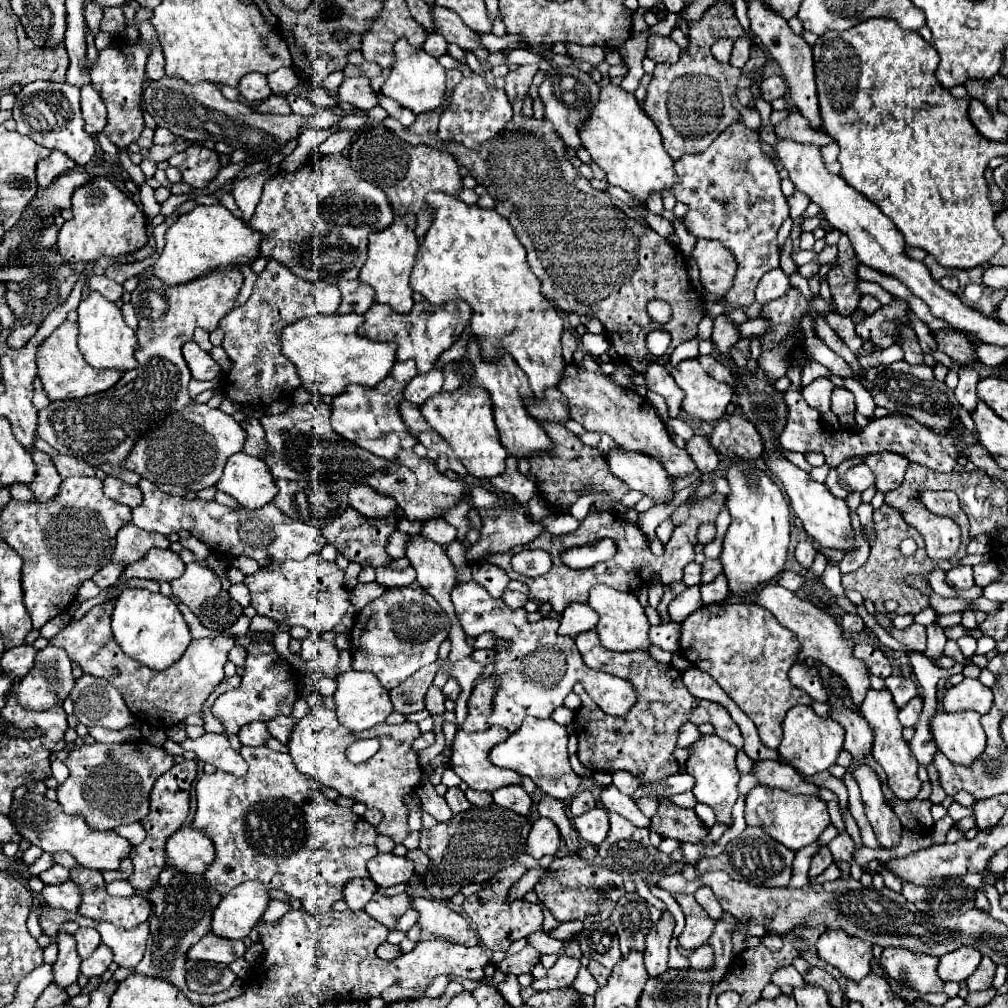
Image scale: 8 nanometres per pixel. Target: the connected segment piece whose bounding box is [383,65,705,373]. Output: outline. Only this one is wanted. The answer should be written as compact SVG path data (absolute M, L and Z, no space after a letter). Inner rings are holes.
M537 65L517 67L515 71L507 73L505 89L507 89L507 97L509 97L509 103L513 105L515 115L499 137L493 137L491 141L487 141L475 149L467 149L457 143L441 143L437 139L437 135L435 135L437 121L439 121L443 107L447 107L447 101L441 105L441 109L433 109L429 113L417 115L417 119L411 127L403 127L393 117L387 117L383 121L383 127L391 129L397 137L405 139L411 145L431 145L435 149L449 151L455 157L455 161L459 165L463 165L479 185L485 185L489 195L495 199L495 209L513 225L521 245L527 249L527 259L529 259L531 271L541 281L541 293L549 301L553 301L553 305L559 311L591 315L591 317L601 319L601 323L605 325L605 333L607 333L611 345L615 347L617 355L629 367L633 367L637 373L643 373L647 367L647 359L649 361L659 361L659 359L653 355L647 355L645 343L641 343L641 341L637 343L637 331L665 329L671 335L671 347L675 349L677 345L697 337L697 325L705 315L703 301L699 299L699 295L693 291L693 287L689 283L681 249L675 245L669 245L647 223L635 219L633 215L625 213L623 209L617 209L615 201L607 193L593 189L591 183L585 177L581 177L579 171L571 163L567 163L567 159L563 159L565 147L563 147L561 139L557 137L553 125L549 125L549 121L525 119L521 115L523 97L527 95L535 73L537 73ZM651 299L665 299L671 305L673 317L665 327L653 323L647 317L647 303Z

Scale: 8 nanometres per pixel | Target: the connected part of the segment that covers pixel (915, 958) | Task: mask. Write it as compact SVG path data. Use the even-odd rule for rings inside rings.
M889 947L883 949L879 961L885 967L887 975L891 975L903 985L913 987L915 991L923 991L923 993L943 991L943 981L937 977L939 959L933 955L917 955L917 953L909 953L909 949Z

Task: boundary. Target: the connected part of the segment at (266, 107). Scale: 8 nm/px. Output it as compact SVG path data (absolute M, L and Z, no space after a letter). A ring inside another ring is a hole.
M271 95L269 99L265 99L265 101L257 103L257 105L251 105L251 109L255 113L281 113L281 115L291 113L291 107L289 107L287 99L281 97L281 95Z

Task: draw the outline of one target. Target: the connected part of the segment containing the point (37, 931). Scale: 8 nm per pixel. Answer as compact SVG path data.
M32 906L26 925L29 933L31 933L31 935L37 939L43 934L43 932L40 927L39 919L38 919L38 916L36 915L35 908L37 907Z

